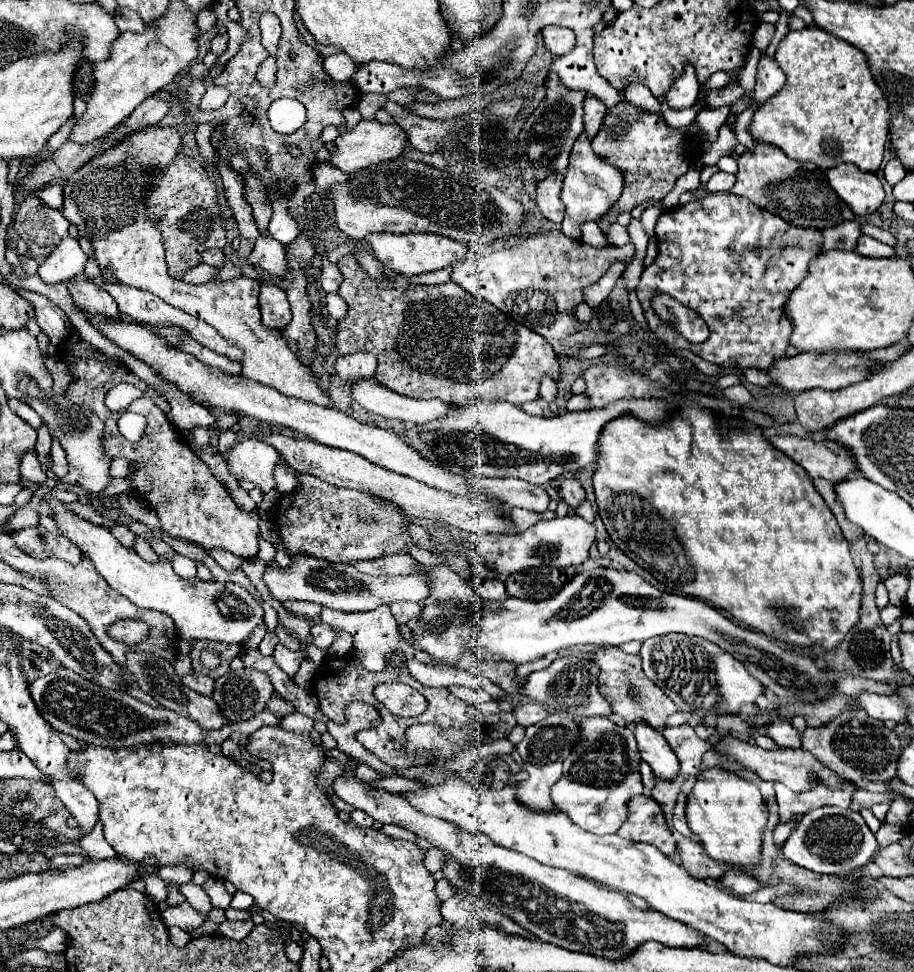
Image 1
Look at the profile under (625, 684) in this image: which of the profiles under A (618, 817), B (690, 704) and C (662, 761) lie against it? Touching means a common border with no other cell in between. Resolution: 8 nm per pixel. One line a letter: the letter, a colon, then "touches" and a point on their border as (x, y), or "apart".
A: touches (618, 717)
B: touches (656, 684)
C: touches (649, 725)

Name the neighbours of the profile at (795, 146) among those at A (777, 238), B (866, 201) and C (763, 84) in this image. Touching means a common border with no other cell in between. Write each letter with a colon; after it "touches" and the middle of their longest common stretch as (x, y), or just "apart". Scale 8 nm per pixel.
A: apart
B: touches (853, 165)
C: touches (784, 83)

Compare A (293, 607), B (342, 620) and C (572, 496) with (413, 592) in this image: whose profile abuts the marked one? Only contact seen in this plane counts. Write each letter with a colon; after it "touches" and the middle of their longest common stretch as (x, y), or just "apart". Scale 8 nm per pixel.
A: touches (304, 600)
B: touches (358, 611)
C: apart

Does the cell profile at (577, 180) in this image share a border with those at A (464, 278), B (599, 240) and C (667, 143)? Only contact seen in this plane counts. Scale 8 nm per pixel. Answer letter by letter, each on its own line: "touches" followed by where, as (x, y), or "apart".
A: touches (568, 236)
B: touches (583, 224)
C: touches (616, 168)

